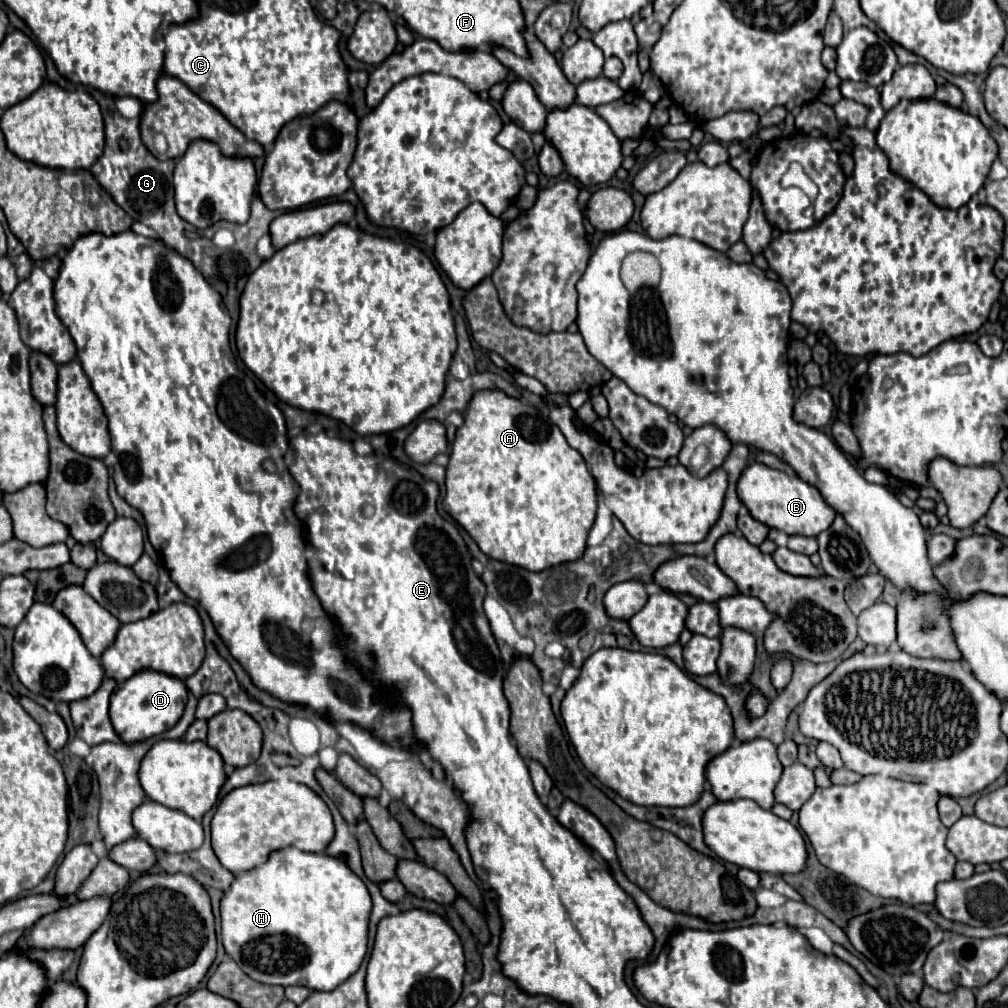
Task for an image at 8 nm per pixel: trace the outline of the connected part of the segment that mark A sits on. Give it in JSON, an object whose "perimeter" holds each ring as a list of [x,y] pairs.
{"perimeter":[[[484,390],[484,392],[476,392],[468,410],[466,410],[466,418],[464,418],[464,426],[458,428],[456,432],[456,440],[452,444],[452,452],[450,452],[450,462],[446,466],[446,498],[442,502],[442,508],[474,538],[474,542],[480,546],[480,550],[500,562],[506,564],[514,564],[520,568],[526,568],[530,572],[542,572],[546,568],[552,568],[556,564],[564,564],[564,562],[572,562],[578,560],[584,550],[586,550],[586,540],[588,540],[588,532],[594,524],[596,518],[596,508],[598,508],[598,494],[596,494],[596,480],[590,474],[582,454],[578,450],[574,450],[572,446],[568,446],[564,434],[560,432],[560,428],[536,406],[530,404],[522,404],[516,398],[506,396],[500,390]]]}

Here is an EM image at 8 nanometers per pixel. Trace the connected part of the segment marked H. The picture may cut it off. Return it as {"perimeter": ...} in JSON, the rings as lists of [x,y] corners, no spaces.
{"perimeter":[[[284,848],[278,852],[272,852],[270,858],[250,870],[250,872],[242,872],[234,878],[230,890],[222,896],[222,906],[220,906],[220,914],[222,914],[222,944],[226,954],[242,968],[244,974],[248,974],[252,980],[262,982],[262,984],[278,984],[278,986],[306,986],[308,990],[334,990],[336,986],[340,986],[346,978],[350,978],[362,964],[366,952],[368,952],[368,920],[370,920],[370,910],[372,910],[372,900],[368,894],[366,884],[352,874],[352,870],[340,862],[338,858],[332,858],[328,854],[312,854],[312,852],[302,852],[298,848]]]}

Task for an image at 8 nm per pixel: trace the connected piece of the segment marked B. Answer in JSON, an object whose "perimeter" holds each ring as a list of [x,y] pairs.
{"perimeter":[[[752,462],[742,470],[736,490],[738,498],[750,510],[752,518],[790,536],[816,536],[822,530],[828,530],[836,516],[836,512],[820,498],[820,492],[814,486],[808,486],[808,482],[800,480],[798,476],[788,476],[786,472],[768,468],[760,462]]]}

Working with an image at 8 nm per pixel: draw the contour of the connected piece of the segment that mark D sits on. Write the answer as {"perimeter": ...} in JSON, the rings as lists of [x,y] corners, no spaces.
{"perimeter":[[[142,670],[138,674],[134,674],[132,678],[128,678],[124,682],[124,686],[120,686],[112,692],[112,698],[110,698],[112,726],[114,726],[116,734],[122,738],[122,742],[126,742],[126,744],[142,742],[146,738],[152,738],[156,734],[162,734],[170,728],[174,728],[184,712],[186,698],[188,698],[188,692],[186,692],[186,686],[182,684],[182,680],[162,674],[162,672]]]}

